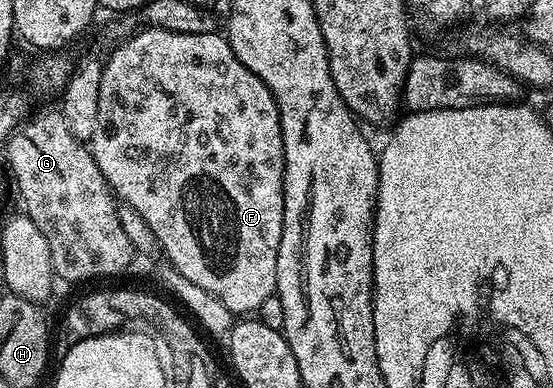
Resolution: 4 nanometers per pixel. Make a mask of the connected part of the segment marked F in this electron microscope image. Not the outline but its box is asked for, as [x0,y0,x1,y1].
[89,27,283,315]

